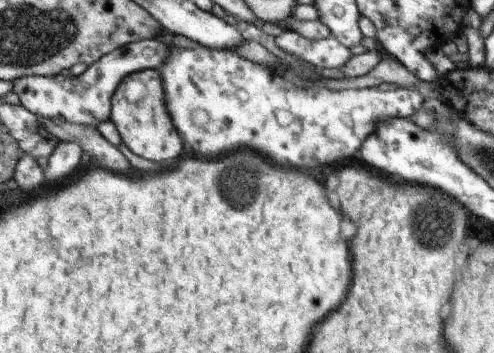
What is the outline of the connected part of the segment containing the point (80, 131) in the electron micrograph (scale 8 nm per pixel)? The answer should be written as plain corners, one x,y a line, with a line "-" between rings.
39,118
39,121
50,135
58,140
82,145
84,151
88,154
91,153
90,155
97,160
97,165
109,167
109,169
121,171
121,173
131,171
129,159
121,153
121,149
109,143
96,128
58,119

